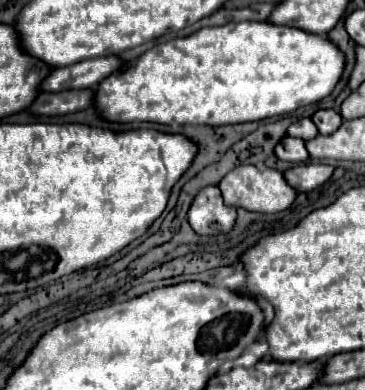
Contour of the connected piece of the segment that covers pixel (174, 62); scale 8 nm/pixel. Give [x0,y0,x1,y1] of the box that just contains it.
[96,22,346,124]

